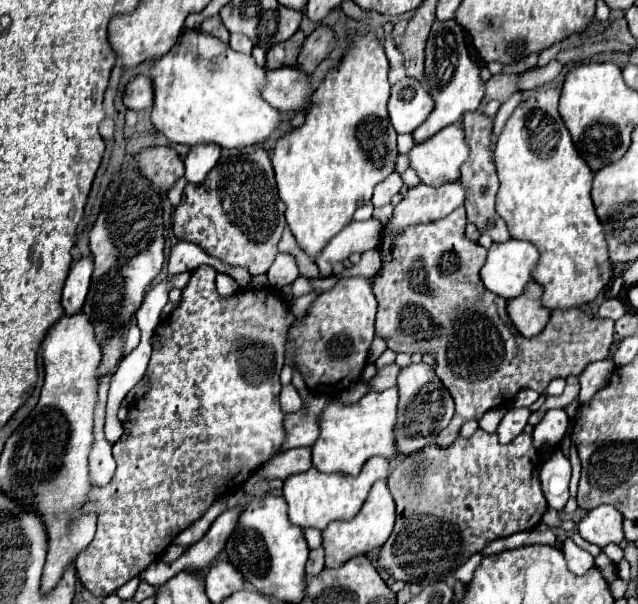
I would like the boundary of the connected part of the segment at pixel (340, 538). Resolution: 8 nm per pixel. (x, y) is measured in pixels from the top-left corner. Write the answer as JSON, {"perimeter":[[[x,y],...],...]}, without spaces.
{"perimeter":[[[376,481],[364,507],[352,521],[336,521],[324,529],[322,545],[326,551],[326,567],[340,567],[356,555],[368,555],[372,549],[380,549],[382,543],[386,543],[386,539],[392,533],[394,517],[396,517],[396,509],[394,509],[394,499],[388,491],[388,485],[386,481]]]}

